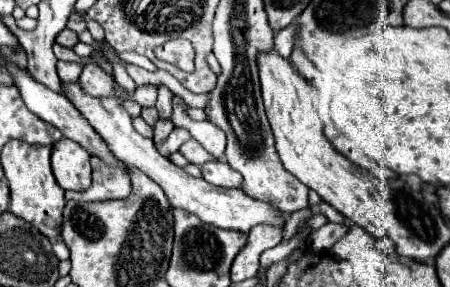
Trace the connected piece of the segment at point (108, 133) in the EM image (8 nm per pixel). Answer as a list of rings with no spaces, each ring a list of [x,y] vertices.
[[[64,83],[64,91],[66,91],[66,97],[82,111],[82,115],[88,119],[88,123],[96,129],[96,133],[106,141],[106,145],[114,145],[116,157],[122,159],[126,165],[136,165],[146,175],[150,175],[150,179],[162,187],[162,191],[166,193],[172,207],[184,209],[188,213],[200,217],[200,221],[204,221],[208,225],[214,225],[220,229],[236,229],[236,231],[244,231],[244,233],[248,233],[250,227],[254,227],[256,223],[282,223],[284,221],[284,215],[280,215],[278,211],[272,211],[272,207],[268,207],[266,203],[260,203],[260,201],[244,195],[240,189],[224,189],[224,187],[210,185],[204,179],[196,179],[196,177],[188,175],[182,167],[176,167],[168,157],[160,155],[160,151],[156,149],[152,139],[146,139],[134,131],[134,127],[130,123],[130,115],[118,105],[116,97],[96,99],[96,97],[84,95],[84,91],[80,91],[78,83]]]

